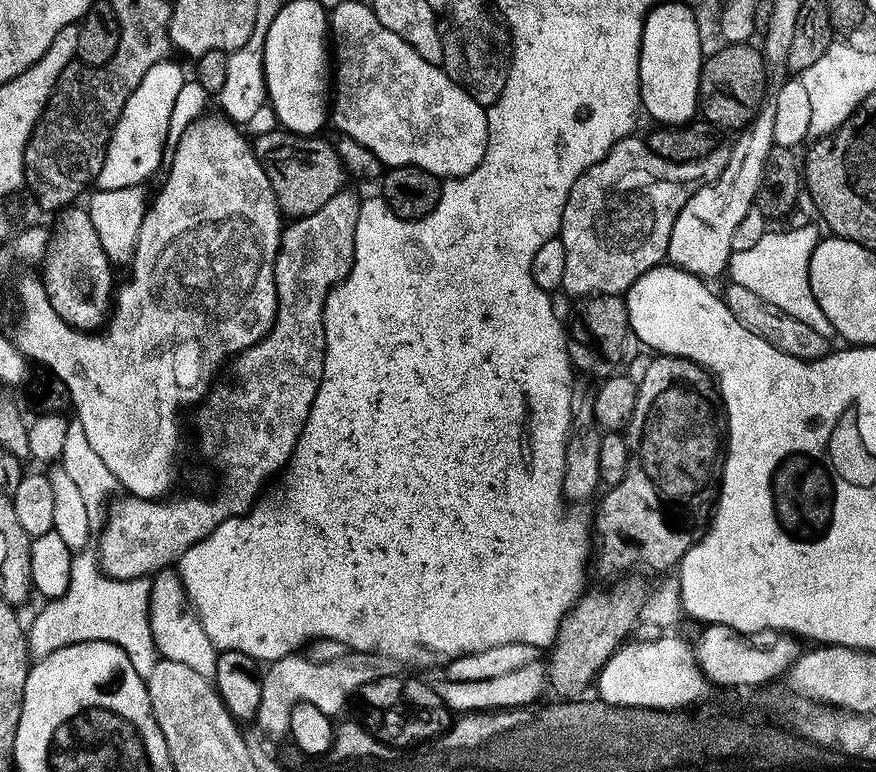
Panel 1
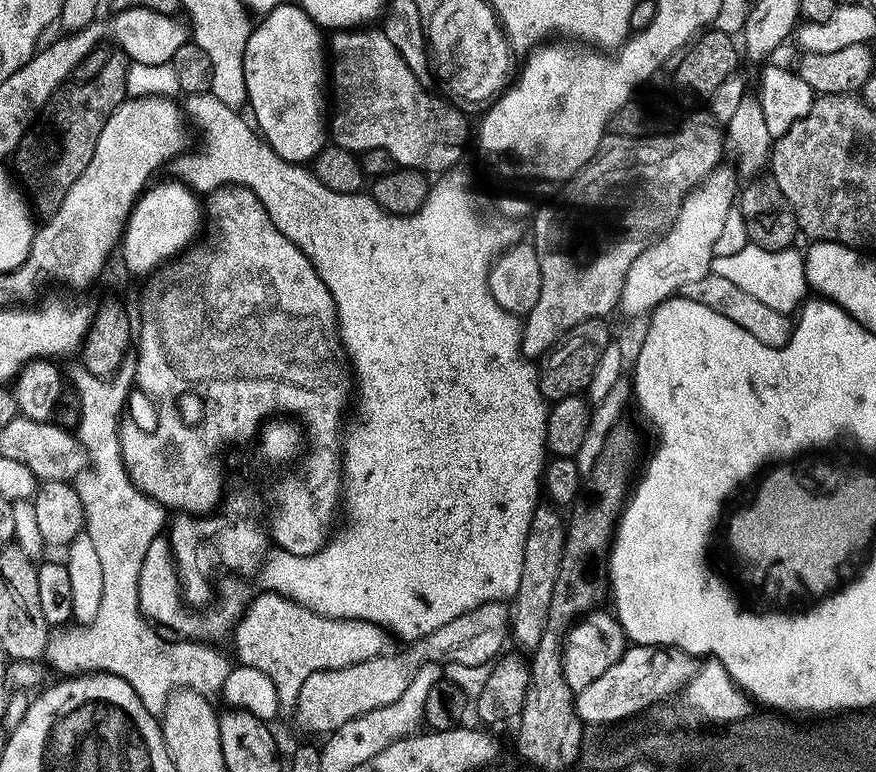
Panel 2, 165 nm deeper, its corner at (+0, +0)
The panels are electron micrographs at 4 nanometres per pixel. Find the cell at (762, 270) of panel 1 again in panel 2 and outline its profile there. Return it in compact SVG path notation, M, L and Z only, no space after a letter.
M749 242L733 255L713 256L710 271L718 274L718 278L727 278L730 282L734 282L734 286L746 290L750 298L758 298L758 302L770 306L770 310L792 314L803 305L806 293L809 291L804 269L804 252L796 251L795 247L764 250L761 246Z

